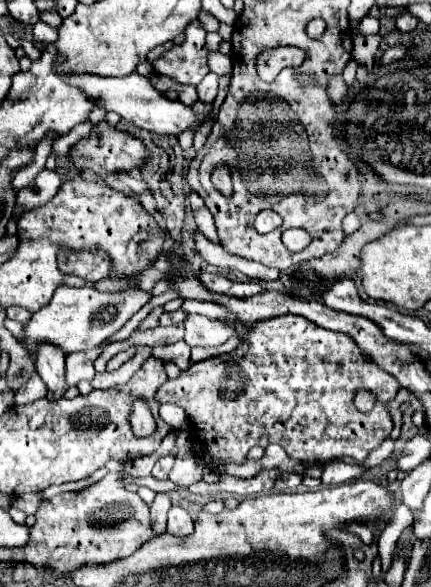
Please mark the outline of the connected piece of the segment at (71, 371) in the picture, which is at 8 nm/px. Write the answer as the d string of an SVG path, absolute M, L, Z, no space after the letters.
M92 348L84 352L74 352L66 356L66 384L76 386L80 380L94 378L94 360L100 356L102 348Z

